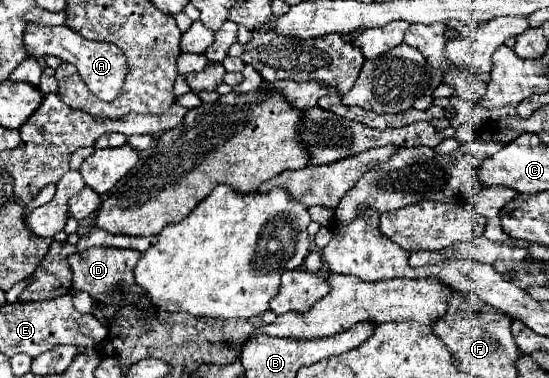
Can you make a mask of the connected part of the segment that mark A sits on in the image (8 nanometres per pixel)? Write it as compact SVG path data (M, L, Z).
M28 23L26 25L24 45L28 49L26 53L36 57L36 59L46 57L46 55L54 55L54 57L60 57L66 63L74 63L80 77L82 77L82 81L102 101L112 101L114 97L118 97L118 93L124 85L126 57L124 57L122 49L118 49L116 45L102 43L102 41L88 41L82 35L74 33L74 29L70 29L66 25L48 27L48 25L40 25L40 23Z

